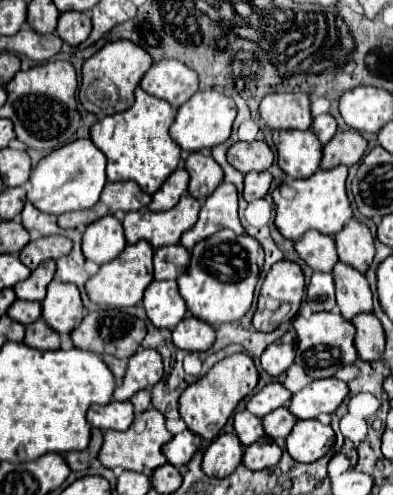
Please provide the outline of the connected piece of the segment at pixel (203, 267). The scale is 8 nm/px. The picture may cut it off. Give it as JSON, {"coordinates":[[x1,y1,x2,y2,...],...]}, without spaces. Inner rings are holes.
{"coordinates":[[221,230,199,242,191,250,193,258,189,270,177,278,179,292,187,302,187,310,211,326,237,322,247,314,253,302,255,284,263,266,263,248,249,234,237,236,233,230]]}

